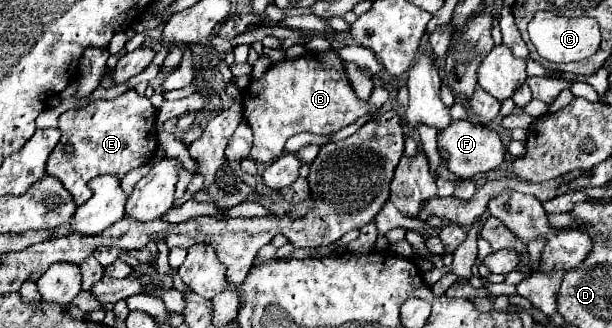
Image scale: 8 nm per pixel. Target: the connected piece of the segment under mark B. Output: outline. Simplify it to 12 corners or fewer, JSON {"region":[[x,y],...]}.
{"region":[[333,53],[251,81],[251,159],[271,163],[301,131],[327,135],[373,113]]}

